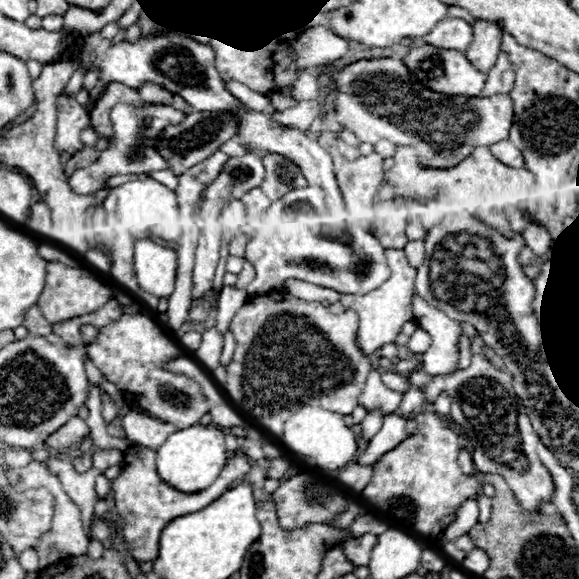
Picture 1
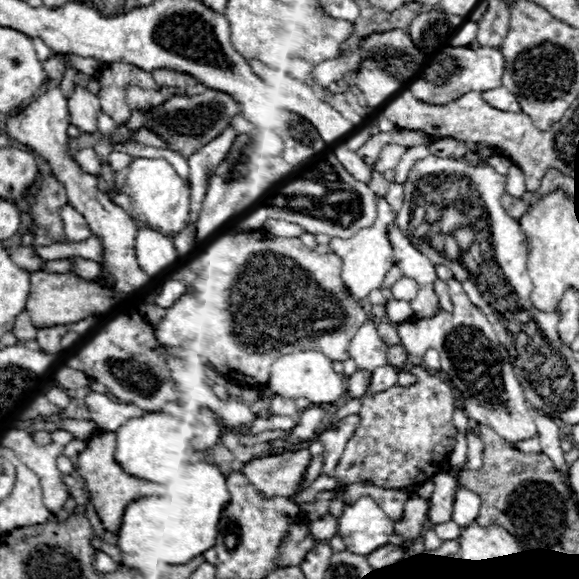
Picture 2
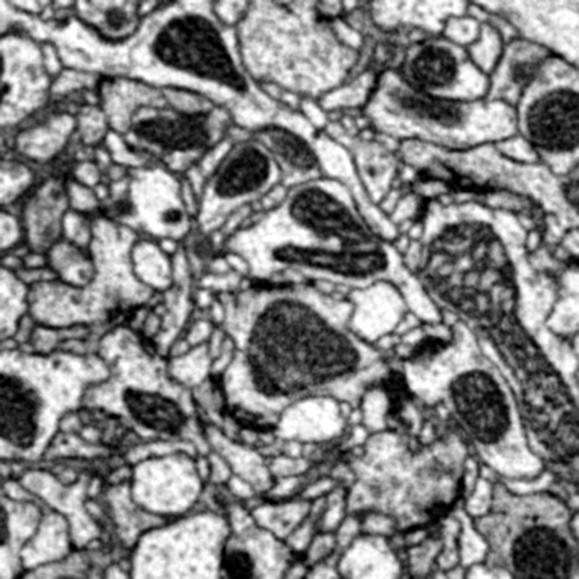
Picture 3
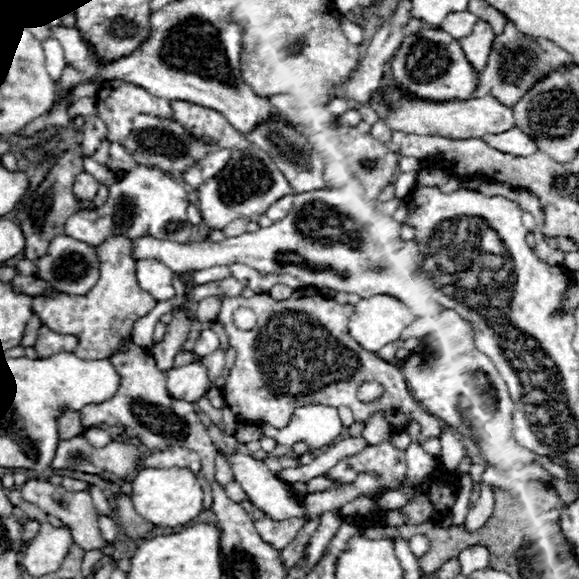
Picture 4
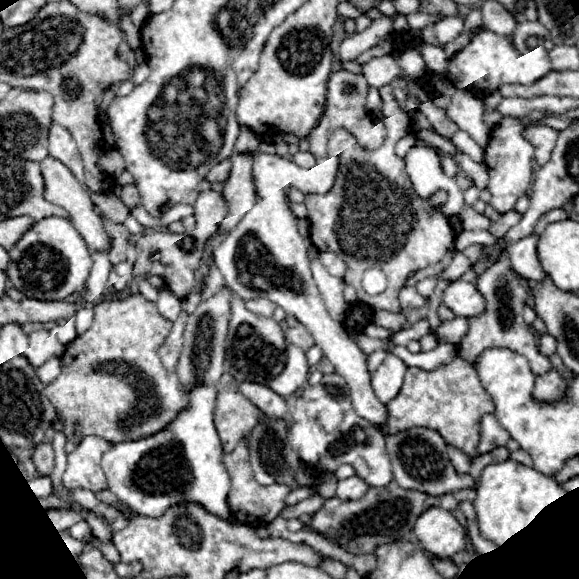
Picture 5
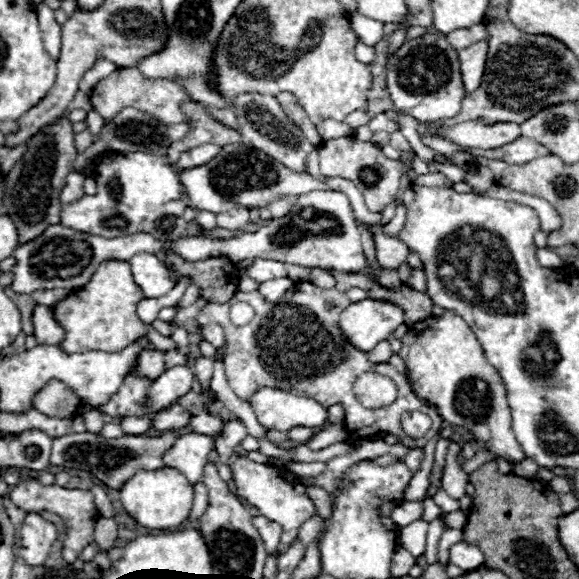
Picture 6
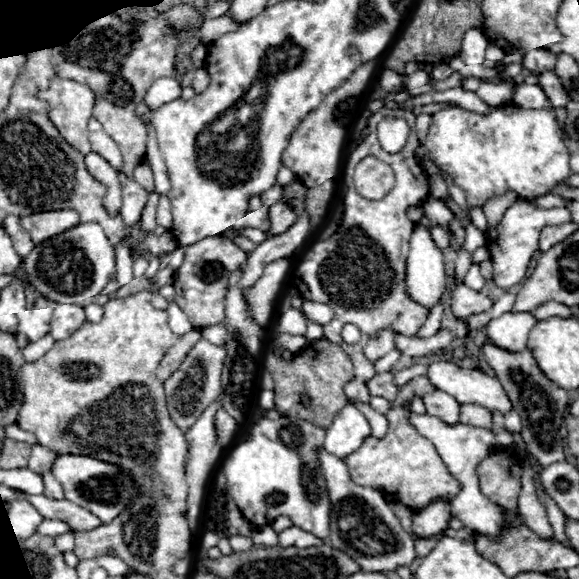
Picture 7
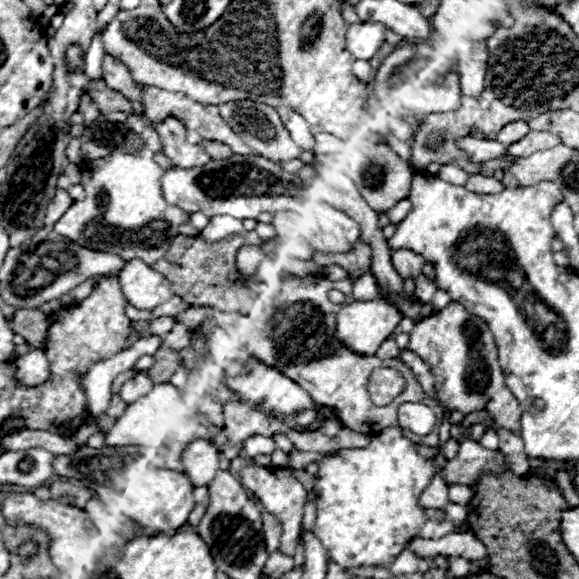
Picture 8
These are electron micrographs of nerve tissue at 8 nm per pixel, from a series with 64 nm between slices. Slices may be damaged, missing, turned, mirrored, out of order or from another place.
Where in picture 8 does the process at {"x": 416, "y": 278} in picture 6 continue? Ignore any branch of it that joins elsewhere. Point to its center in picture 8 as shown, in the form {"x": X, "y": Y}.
{"x": 426, "y": 288}

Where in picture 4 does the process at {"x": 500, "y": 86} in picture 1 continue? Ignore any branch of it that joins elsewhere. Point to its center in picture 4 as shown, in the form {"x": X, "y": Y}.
{"x": 517, "y": 60}

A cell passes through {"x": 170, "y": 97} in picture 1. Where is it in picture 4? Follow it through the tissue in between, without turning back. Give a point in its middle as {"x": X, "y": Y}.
{"x": 204, "y": 122}

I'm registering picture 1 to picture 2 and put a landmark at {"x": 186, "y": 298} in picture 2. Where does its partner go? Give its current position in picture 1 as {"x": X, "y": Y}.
{"x": 206, "y": 347}

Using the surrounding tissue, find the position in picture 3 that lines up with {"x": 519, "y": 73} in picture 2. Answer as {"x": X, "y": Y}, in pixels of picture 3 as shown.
{"x": 535, "y": 121}

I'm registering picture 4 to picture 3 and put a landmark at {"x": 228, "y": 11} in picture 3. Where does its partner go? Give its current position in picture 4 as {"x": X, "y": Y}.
{"x": 234, "y": 17}

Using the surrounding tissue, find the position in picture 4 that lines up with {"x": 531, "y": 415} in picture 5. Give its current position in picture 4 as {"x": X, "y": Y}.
{"x": 48, "y": 383}

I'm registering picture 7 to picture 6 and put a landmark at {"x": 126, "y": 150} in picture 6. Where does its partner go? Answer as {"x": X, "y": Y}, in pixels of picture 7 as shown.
{"x": 233, "y": 496}

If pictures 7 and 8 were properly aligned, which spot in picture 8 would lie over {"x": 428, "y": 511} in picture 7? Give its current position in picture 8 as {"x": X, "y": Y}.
{"x": 45, "y": 329}

